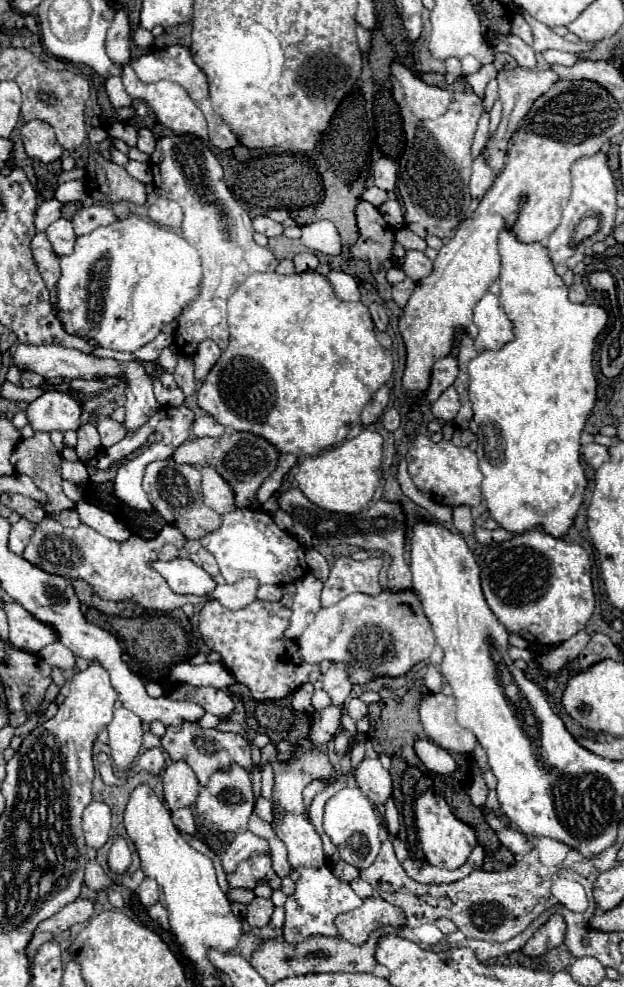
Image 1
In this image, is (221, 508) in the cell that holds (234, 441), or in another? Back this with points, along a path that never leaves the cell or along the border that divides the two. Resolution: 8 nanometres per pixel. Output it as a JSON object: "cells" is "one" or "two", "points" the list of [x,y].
{"cells":"two","points":[[200,468],[211,466],[222,475],[222,478],[228,482],[230,488],[234,491],[237,507]]}

